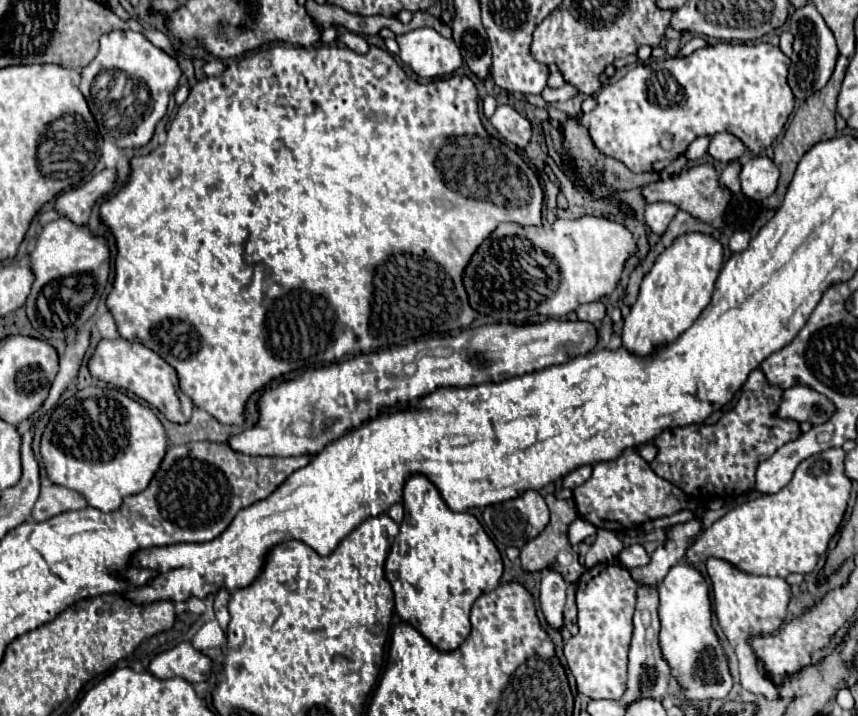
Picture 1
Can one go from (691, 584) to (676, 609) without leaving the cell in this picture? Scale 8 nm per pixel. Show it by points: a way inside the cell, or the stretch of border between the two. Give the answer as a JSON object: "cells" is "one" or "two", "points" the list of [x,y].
{"cells":"one","points":[[677,594]]}

